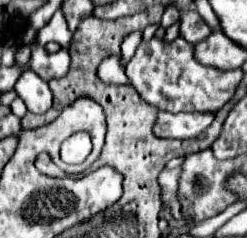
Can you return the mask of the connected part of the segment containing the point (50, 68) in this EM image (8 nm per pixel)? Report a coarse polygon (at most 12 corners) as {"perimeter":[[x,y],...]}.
{"perimeter":[[35,47],[29,65],[51,81],[69,69],[69,53]]}

